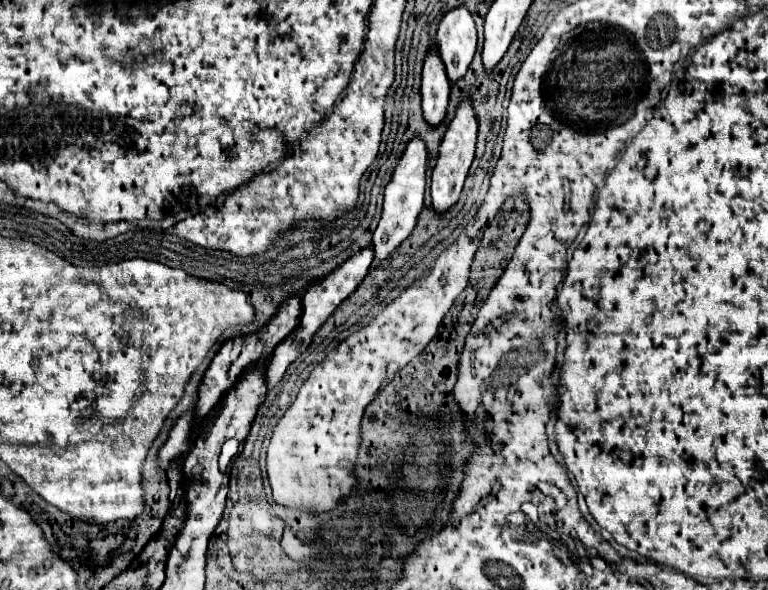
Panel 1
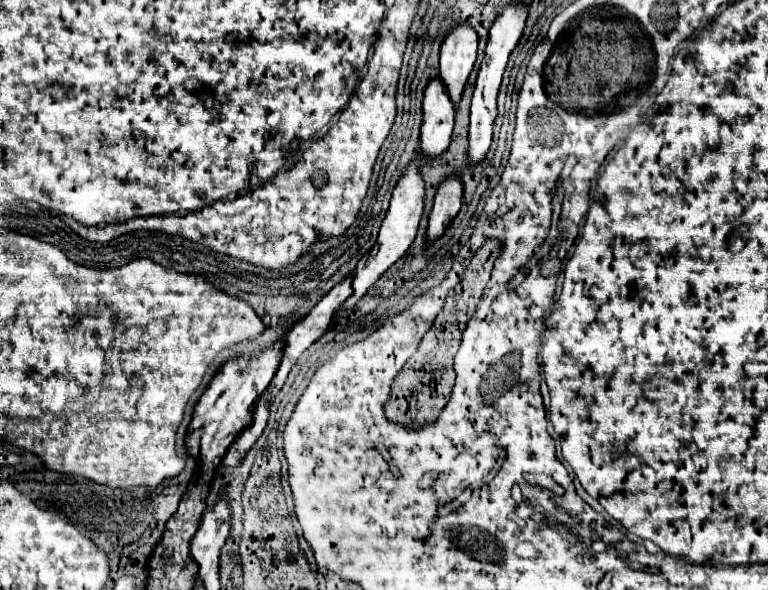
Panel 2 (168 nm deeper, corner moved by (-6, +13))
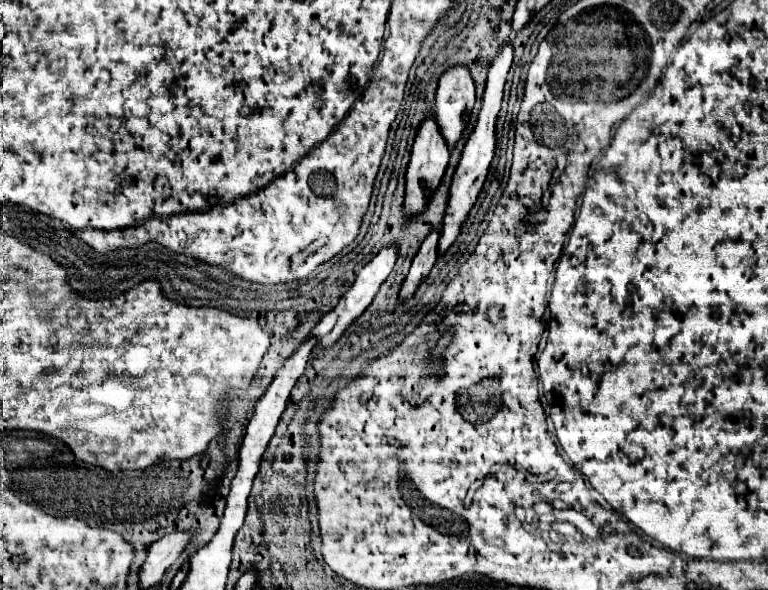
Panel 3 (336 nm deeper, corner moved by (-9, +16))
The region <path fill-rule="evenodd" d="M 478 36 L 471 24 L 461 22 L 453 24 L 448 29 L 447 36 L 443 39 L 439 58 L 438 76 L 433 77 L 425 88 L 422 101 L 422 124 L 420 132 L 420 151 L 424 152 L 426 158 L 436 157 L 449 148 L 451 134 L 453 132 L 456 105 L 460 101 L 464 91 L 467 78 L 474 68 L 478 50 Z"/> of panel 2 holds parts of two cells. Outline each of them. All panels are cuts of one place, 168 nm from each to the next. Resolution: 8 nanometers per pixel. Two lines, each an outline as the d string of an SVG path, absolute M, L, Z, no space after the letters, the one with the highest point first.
M453 24L443 39L438 76L447 86L454 106L460 101L467 78L474 68L478 50L478 36L471 24Z
M436 76L429 81L422 103L419 148L426 158L436 157L449 148L456 114L456 106L441 77Z

